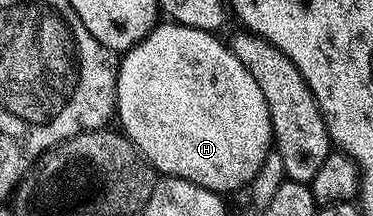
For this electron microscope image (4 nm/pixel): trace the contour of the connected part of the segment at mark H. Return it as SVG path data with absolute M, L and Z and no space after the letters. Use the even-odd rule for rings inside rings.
M176 23L158 24L157 28L152 29L138 45L134 45L120 58L117 66L115 117L118 122L121 120L122 126L120 125L120 128L125 136L129 138L129 142L135 146L138 153L158 174L187 179L199 187L207 187L213 193L230 195L229 193L235 192L236 189L244 190L253 182L255 175L259 175L259 167L263 167L263 159L267 159L267 155L271 152L273 128L269 118L269 104L263 95L263 91L259 91L259 83L255 83L255 75L251 75L251 71L247 71L247 67L243 67L243 63L239 63L239 59L233 54L232 48L226 42L224 45L219 38L220 36L202 29L192 29L186 25Z

